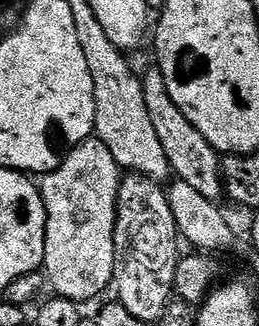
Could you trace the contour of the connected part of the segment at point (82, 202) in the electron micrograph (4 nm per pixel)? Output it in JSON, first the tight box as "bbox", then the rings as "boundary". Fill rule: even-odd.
{"bbox":[40,137,121,303],"boundary":[[[95,137],[83,145],[75,146],[66,155],[64,168],[59,170],[57,176],[46,176],[41,180],[40,192],[46,213],[43,268],[55,296],[81,303],[96,298],[106,287],[108,289],[111,286],[115,269],[115,215],[118,212],[121,182],[121,169],[112,159],[111,152]]]}

